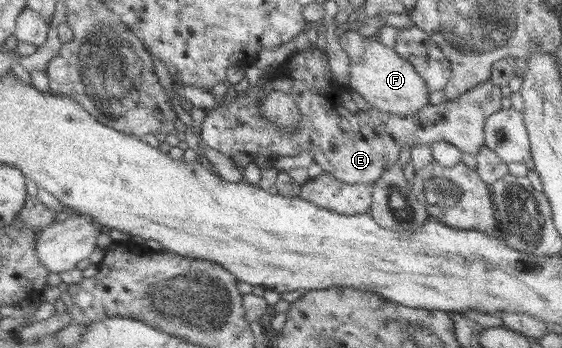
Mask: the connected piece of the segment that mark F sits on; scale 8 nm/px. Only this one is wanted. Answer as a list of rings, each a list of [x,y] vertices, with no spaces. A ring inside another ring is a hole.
[[[376,36],[367,38],[365,43],[365,61],[351,64],[349,87],[361,94],[371,106],[400,116],[420,112],[433,104],[428,81],[396,48],[384,45]]]

